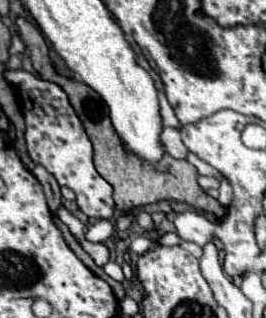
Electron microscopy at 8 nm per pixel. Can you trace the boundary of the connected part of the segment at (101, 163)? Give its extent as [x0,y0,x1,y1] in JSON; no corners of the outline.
[16,16,226,218]

